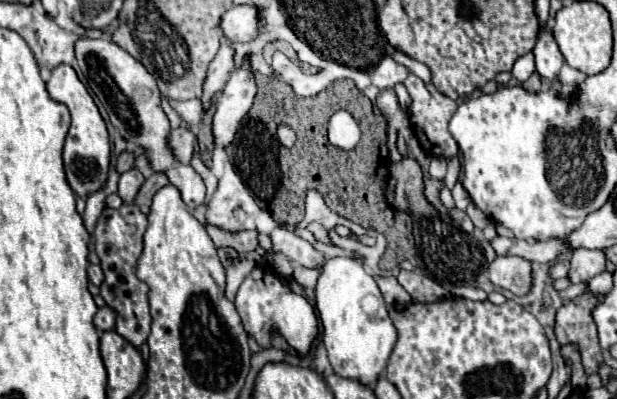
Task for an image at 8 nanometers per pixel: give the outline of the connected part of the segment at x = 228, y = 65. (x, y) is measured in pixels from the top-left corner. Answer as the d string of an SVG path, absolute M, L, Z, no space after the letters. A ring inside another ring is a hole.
M222 36L220 38L220 50L216 54L216 58L212 60L210 68L208 68L208 76L204 82L204 94L202 94L202 104L204 108L210 106L210 100L214 94L222 92L224 84L228 82L230 70L234 68L234 48L232 44Z

